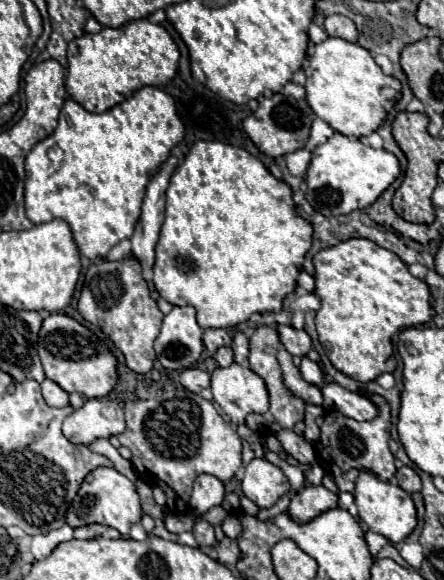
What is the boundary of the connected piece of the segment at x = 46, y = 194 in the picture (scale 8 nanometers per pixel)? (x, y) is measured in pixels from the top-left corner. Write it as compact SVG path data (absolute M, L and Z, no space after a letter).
M142 87L134 91L130 99L104 113L90 113L76 101L66 99L54 133L48 135L44 141L36 143L32 151L26 155L26 217L32 223L64 219L70 225L78 251L84 257L106 257L106 253L116 245L114 241L122 241L134 233L134 225L140 217L140 207L148 181L168 159L170 149L182 141L182 137L184 125L176 115L174 99L158 87Z

